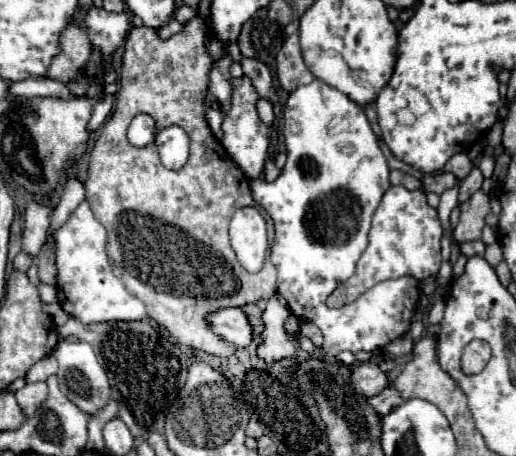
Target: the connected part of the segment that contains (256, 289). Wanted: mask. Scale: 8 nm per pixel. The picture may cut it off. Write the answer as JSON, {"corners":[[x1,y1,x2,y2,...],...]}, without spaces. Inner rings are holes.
{"corners":[[195,16,193,20,183,24,183,30,169,40,161,40,149,26,131,30,125,44,116,107,89,156,85,200,89,200,93,214,109,232,109,260,119,266,117,272,125,288,139,300,143,300,143,304,147,306,147,314,159,326,167,328,179,344,215,356,229,356,235,352,235,346,223,344,223,340,219,340,219,336,215,336,207,328,203,316,219,308,243,306,249,302,257,302,259,298,271,298,275,294,275,266,271,262,265,262,265,266,257,274,249,274,237,262,235,252,229,244,227,228,235,210,243,206,257,208,257,204,251,198,247,178,227,156,223,144,215,140,213,132,203,120,203,92,207,90,207,72,213,60,205,48,205,36,207,28,201,16],[143,112,151,114,157,131,167,126,181,126,191,138,191,154,181,170,173,172,161,164,155,142,145,148,135,148,129,144,127,126,137,114]]}

